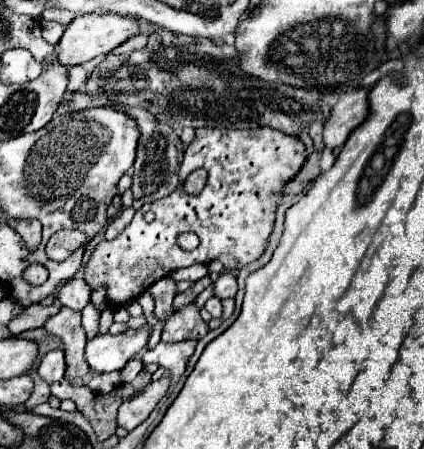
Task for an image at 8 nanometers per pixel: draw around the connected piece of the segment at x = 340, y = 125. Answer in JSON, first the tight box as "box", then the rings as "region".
{"box":[324,88,368,148],"region":[[[356,88],[340,96],[338,104],[332,108],[330,120],[324,126],[324,144],[328,148],[342,146],[352,134],[352,130],[356,130],[358,124],[368,118],[368,92],[368,88]]]}

